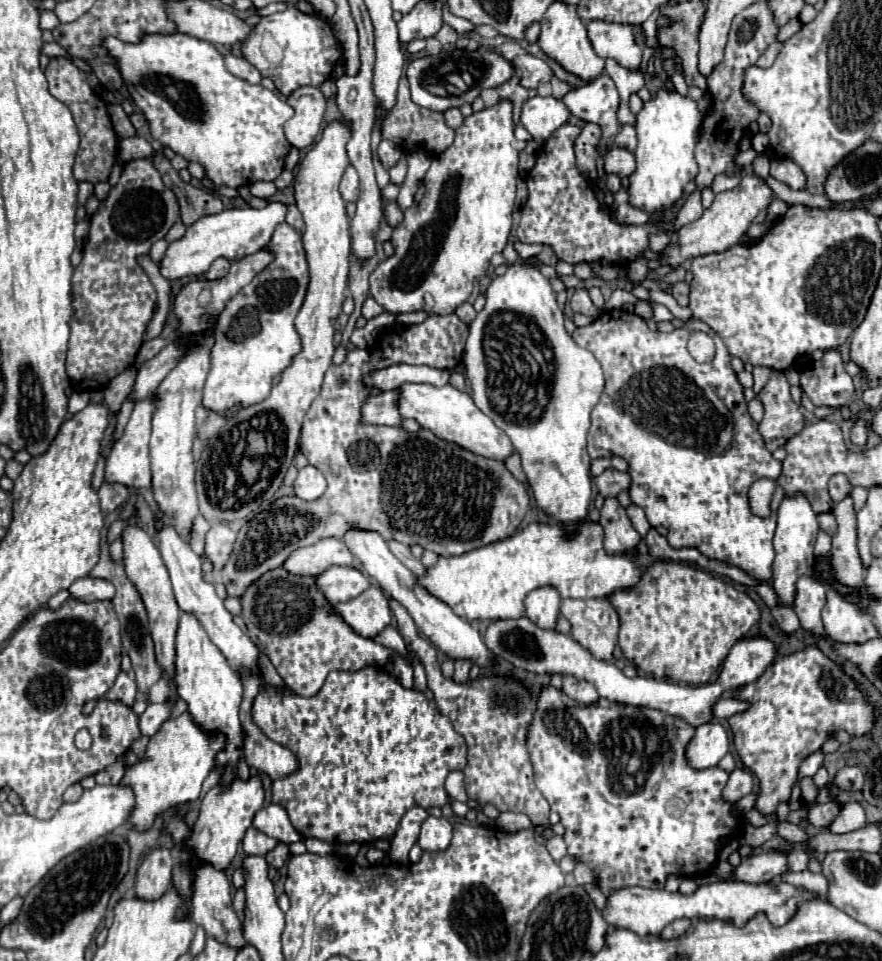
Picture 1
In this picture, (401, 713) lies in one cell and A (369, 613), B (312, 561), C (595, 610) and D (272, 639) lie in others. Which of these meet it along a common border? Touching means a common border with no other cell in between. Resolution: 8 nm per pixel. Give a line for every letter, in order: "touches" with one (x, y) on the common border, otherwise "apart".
A: apart
B: apart
C: apart
D: touches (327, 675)

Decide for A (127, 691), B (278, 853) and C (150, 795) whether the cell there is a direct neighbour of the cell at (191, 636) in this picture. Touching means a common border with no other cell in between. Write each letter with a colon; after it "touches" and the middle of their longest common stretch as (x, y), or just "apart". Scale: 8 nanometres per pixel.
A: apart
B: apart
C: touches (208, 733)

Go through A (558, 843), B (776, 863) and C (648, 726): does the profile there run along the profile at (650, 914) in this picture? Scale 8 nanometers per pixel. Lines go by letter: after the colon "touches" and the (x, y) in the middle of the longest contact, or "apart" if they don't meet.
A: apart
B: touches (748, 883)
C: touches (636, 885)

